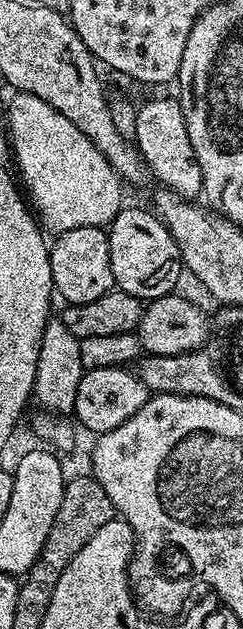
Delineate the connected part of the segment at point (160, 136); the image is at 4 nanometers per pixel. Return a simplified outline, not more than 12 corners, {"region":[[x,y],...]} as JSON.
{"region":[[180,103],[137,110],[135,143],[158,185],[202,195]]}

